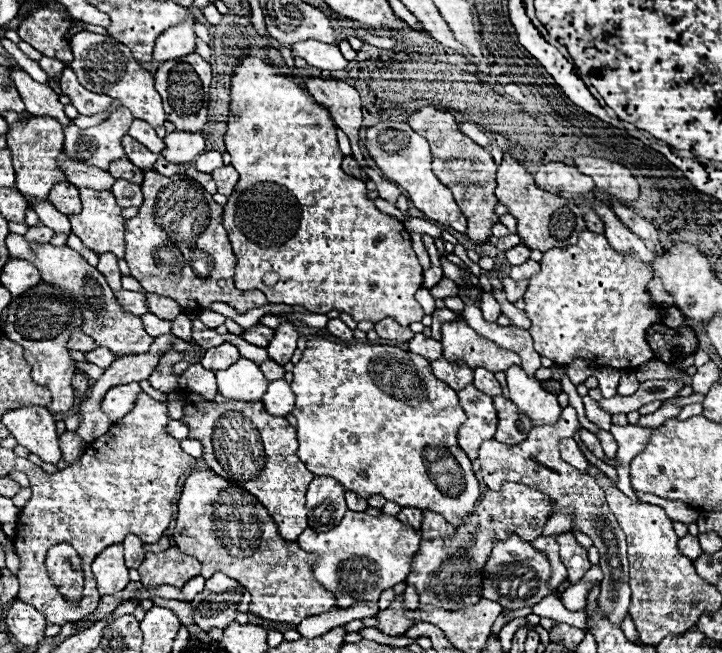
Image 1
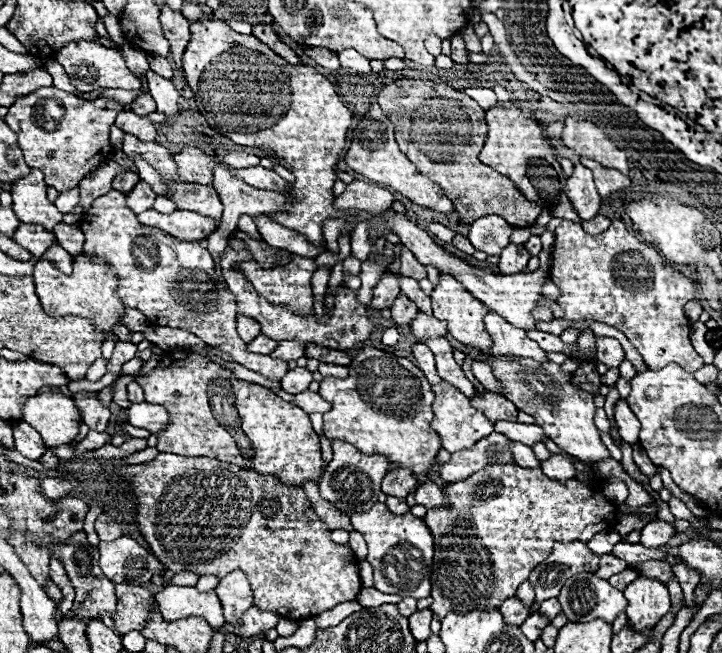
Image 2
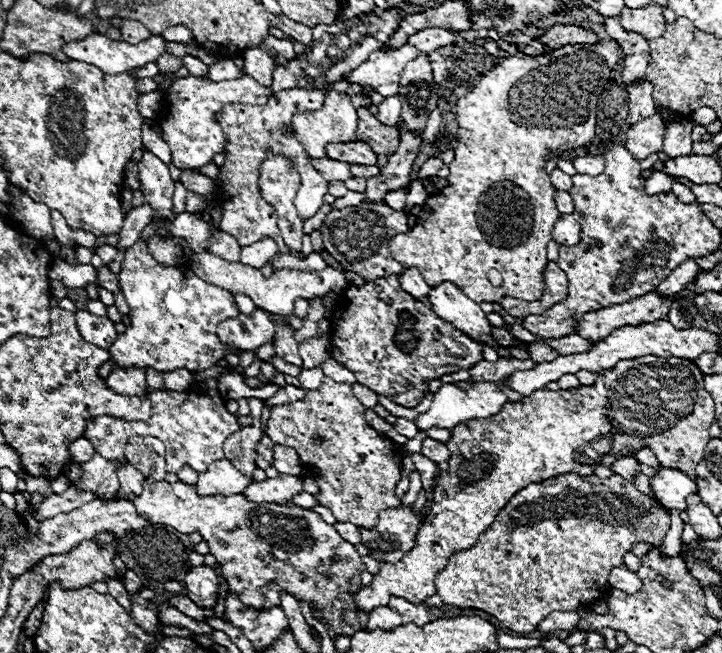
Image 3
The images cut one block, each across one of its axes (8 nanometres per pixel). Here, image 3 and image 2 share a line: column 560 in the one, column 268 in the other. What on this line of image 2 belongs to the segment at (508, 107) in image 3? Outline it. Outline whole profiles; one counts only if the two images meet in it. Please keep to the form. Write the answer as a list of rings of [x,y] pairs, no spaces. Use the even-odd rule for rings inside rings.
[[[194,20],[190,32],[192,40],[182,56],[182,70],[194,98],[202,100],[204,110],[208,110],[202,112],[208,124],[236,144],[278,154],[278,164],[288,168],[296,176],[296,182],[288,196],[292,210],[286,214],[270,214],[270,218],[304,234],[312,244],[324,244],[322,222],[350,214],[348,210],[334,210],[332,194],[336,182],[334,166],[346,144],[346,130],[352,122],[350,110],[316,68],[288,64],[260,40],[234,32],[222,20]]]

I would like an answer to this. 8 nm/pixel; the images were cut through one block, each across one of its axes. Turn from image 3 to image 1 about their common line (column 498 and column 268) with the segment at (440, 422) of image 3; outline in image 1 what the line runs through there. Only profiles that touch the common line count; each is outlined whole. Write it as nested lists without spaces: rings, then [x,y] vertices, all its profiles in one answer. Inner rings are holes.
[[[284,378],[270,382],[262,400],[266,410],[274,416],[288,416],[294,410],[294,392]]]

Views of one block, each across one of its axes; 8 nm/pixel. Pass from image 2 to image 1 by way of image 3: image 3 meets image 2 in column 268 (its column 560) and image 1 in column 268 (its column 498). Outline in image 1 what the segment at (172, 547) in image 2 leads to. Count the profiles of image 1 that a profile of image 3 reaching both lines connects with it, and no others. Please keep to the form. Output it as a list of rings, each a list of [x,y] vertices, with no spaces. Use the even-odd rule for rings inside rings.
[[[194,470],[184,482],[178,500],[178,514],[172,542],[180,552],[194,556],[202,562],[204,578],[212,578],[214,572],[226,572],[228,576],[244,584],[252,596],[250,614],[258,618],[282,624],[298,624],[302,618],[318,616],[336,608],[336,596],[314,578],[314,562],[318,556],[312,552],[304,552],[298,546],[298,542],[284,540],[280,536],[276,522],[272,520],[268,510],[258,502],[256,496],[252,496],[238,484],[228,482],[222,476],[216,476],[210,470]]]

